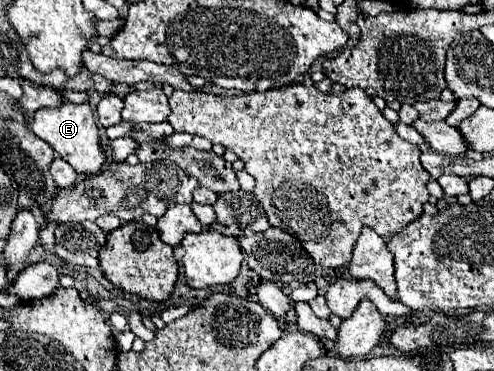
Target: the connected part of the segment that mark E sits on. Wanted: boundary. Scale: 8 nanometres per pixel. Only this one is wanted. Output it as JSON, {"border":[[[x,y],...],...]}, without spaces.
{"border":[[[66,101],[58,109],[38,109],[36,115],[32,119],[28,119],[26,123],[30,125],[30,129],[40,139],[44,139],[46,143],[50,143],[50,147],[66,163],[70,163],[76,173],[80,173],[80,175],[96,175],[100,171],[100,167],[104,165],[106,153],[102,149],[98,125],[94,123],[94,117],[92,117],[92,111],[90,111],[90,105],[88,103],[74,105],[74,103]]]}

